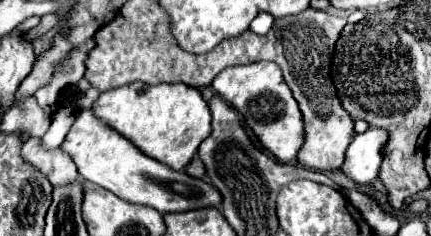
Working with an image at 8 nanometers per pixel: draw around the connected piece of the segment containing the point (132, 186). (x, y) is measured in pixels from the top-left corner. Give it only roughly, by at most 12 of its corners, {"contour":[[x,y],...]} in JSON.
{"contour":[[77,113],[61,147],[83,179],[159,213],[219,207],[207,181]]}

